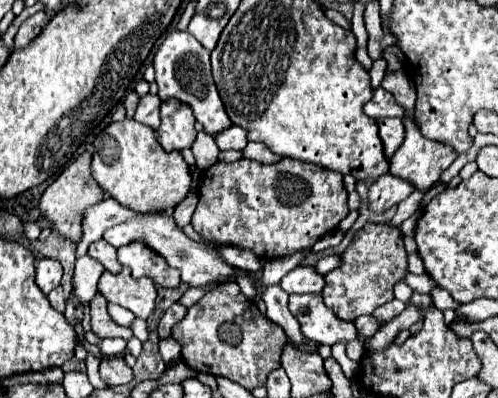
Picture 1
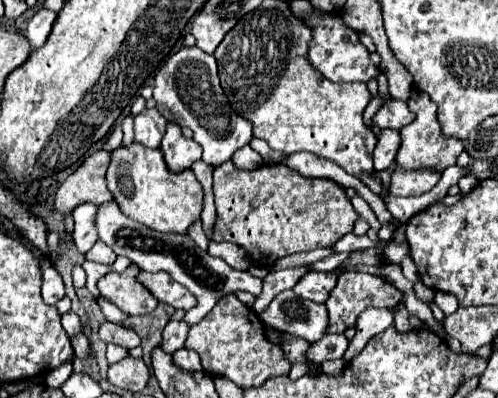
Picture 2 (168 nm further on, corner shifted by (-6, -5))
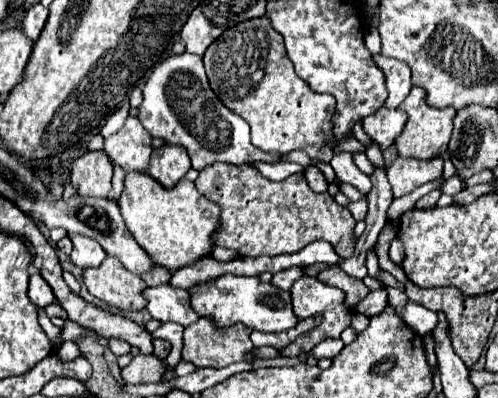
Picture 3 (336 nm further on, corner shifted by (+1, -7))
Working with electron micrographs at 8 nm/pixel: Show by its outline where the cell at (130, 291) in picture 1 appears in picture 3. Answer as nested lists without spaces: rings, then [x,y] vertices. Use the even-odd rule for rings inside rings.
[[[105,256],[97,268],[83,270],[83,282],[95,298],[119,310],[145,308],[143,290],[147,288],[139,276],[133,276],[117,258]]]

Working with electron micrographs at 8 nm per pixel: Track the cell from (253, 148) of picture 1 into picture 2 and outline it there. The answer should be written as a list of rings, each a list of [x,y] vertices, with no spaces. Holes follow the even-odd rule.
[[[296,152],[296,154],[290,154],[290,156],[282,158],[280,164],[286,164],[288,168],[300,172],[302,176],[330,178],[330,180],[334,180],[336,184],[340,184],[342,188],[352,186],[352,188],[358,192],[358,196],[362,196],[362,198],[372,206],[372,210],[376,212],[376,216],[378,216],[378,220],[380,220],[382,224],[386,224],[386,222],[392,220],[392,214],[388,212],[388,208],[384,206],[384,202],[382,202],[382,200],[376,200],[374,194],[364,186],[364,182],[362,182],[360,178],[348,174],[348,172],[346,172],[342,166],[338,166],[336,162],[318,158],[318,156],[310,154],[310,152]]]

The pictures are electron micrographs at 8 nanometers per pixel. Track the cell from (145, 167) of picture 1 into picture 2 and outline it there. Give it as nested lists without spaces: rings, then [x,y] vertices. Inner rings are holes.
[[[132,142],[130,146],[118,146],[110,152],[106,180],[114,202],[120,206],[120,212],[152,230],[186,234],[188,226],[200,218],[204,198],[200,182],[190,168],[182,172],[170,172],[166,168],[162,150],[152,150],[148,146],[140,146],[138,142]]]

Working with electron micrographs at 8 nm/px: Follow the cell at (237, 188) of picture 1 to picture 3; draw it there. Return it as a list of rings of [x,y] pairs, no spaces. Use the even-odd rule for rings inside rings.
[[[211,164],[199,172],[197,190],[221,206],[221,228],[213,234],[215,246],[231,248],[239,256],[277,256],[299,252],[315,240],[329,242],[341,258],[353,256],[355,218],[349,208],[339,206],[331,194],[315,194],[303,174],[293,174],[283,182],[271,182],[251,164]]]

